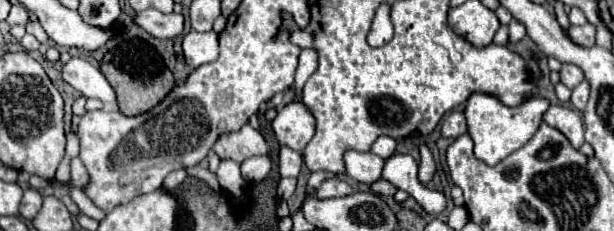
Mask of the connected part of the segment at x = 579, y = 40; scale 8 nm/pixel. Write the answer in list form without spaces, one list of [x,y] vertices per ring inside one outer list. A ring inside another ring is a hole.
[[[591,23],[583,25],[583,27],[575,27],[571,25],[567,29],[567,35],[571,37],[571,41],[579,47],[593,47],[595,45],[595,27]]]

